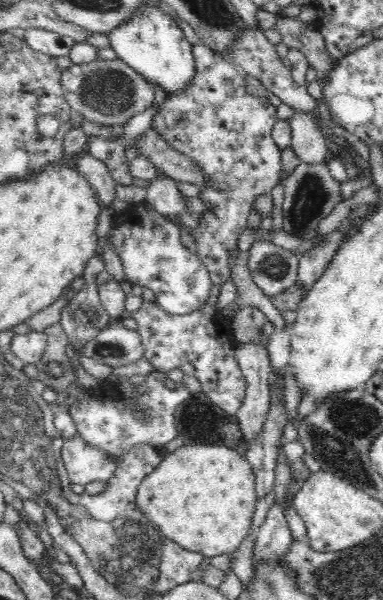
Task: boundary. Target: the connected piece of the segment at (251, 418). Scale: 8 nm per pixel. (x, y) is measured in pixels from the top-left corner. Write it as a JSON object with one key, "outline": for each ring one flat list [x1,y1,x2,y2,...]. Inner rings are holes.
{"outline":[[255,343,238,344,234,354,246,379,246,396,243,405,241,405,241,408,237,411,236,419,237,422,239,422,241,432,243,432,243,438,245,438,249,447,252,446,252,441,257,436,260,436,260,431,263,429,267,415,269,415,269,409,271,409,271,358,269,357,269,351,266,347,256,345]]}

